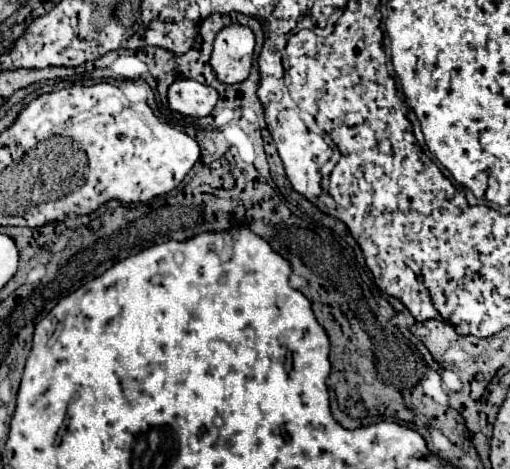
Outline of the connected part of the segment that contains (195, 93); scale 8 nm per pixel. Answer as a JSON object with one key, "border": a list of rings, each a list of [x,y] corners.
{"border":[[[178,77],[168,87],[168,107],[184,117],[206,117],[219,100],[218,92],[211,86],[188,77]]]}

